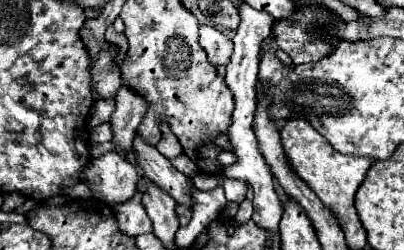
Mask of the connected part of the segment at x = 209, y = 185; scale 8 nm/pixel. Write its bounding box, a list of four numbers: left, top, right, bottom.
[193,174,219,190]

